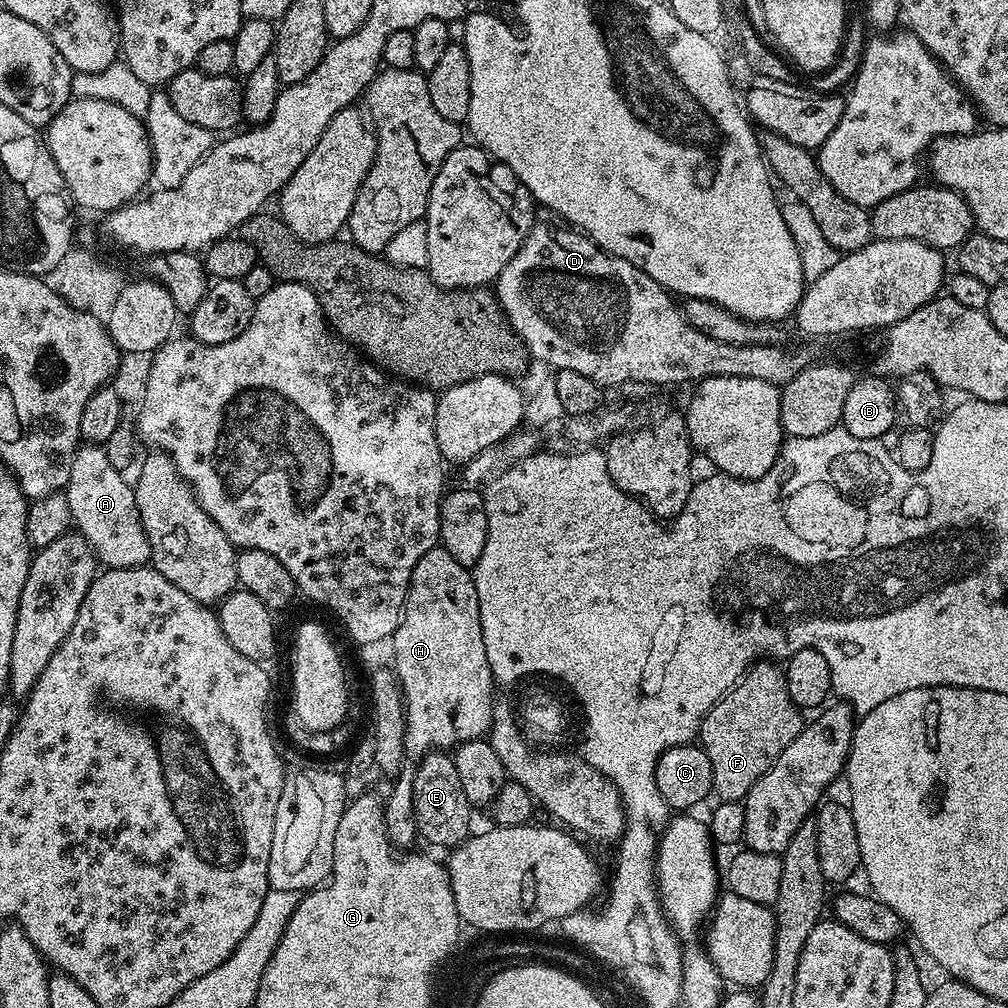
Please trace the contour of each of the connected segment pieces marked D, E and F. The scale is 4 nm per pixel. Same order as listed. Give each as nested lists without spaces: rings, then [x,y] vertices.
[[[547,210],[541,211],[537,215],[536,223],[533,224],[530,234],[526,234],[526,238],[522,242],[518,254],[514,254],[514,258],[510,258],[510,262],[506,262],[502,274],[494,281],[494,295],[496,301],[500,304],[500,309],[504,312],[505,320],[516,331],[516,335],[520,337],[521,342],[528,349],[528,355],[533,361],[541,360],[542,363],[549,364],[552,370],[562,368],[575,370],[577,374],[582,374],[584,377],[593,380],[595,384],[601,386],[607,386],[607,384],[623,386],[630,382],[642,382],[643,384],[653,386],[659,386],[659,384],[688,383],[688,385],[691,385],[693,382],[699,382],[711,376],[758,378],[758,382],[770,382],[771,384],[782,386],[786,382],[790,382],[790,378],[797,376],[801,370],[808,367],[814,360],[814,356],[811,356],[804,348],[792,349],[788,348],[789,346],[781,346],[779,344],[730,346],[726,342],[714,342],[714,338],[706,338],[706,334],[694,330],[694,326],[690,326],[690,322],[686,322],[681,305],[674,299],[673,293],[663,288],[658,282],[654,282],[654,278],[650,278],[650,274],[646,274],[638,265],[626,262],[626,258],[612,256],[610,253],[604,251],[603,248],[596,245],[592,241],[592,237],[581,232],[579,228],[574,228],[571,224],[564,223],[559,216]]]
[[[447,751],[430,752],[415,765],[412,772],[412,801],[416,831],[421,841],[429,840],[443,850],[451,850],[468,839],[468,819],[473,809],[466,798],[466,790],[462,790],[462,778],[458,778],[458,770]]]
[[[757,662],[745,672],[744,677],[724,695],[704,716],[700,723],[698,743],[706,758],[710,758],[712,771],[712,791],[720,800],[743,801],[749,790],[770,770],[770,766],[798,738],[806,723],[801,709],[790,698],[788,678],[785,669],[776,662]]]

